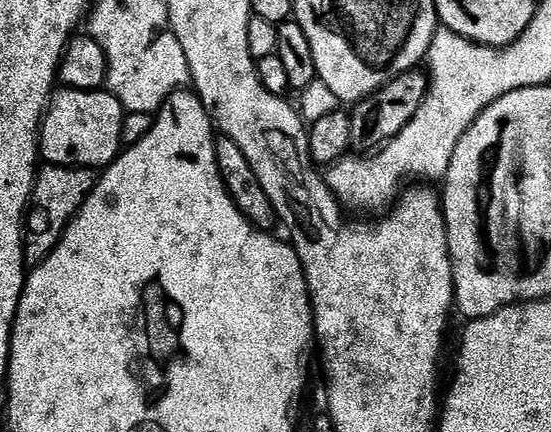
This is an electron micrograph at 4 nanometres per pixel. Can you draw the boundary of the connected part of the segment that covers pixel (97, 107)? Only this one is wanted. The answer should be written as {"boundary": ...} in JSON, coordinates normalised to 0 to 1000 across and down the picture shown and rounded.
{"boundary":[[[107,201],[91,225],[73,299],[73,361],[83,380],[191,394],[223,350],[220,292],[225,252],[196,208],[154,213]]]}

